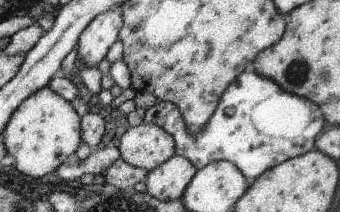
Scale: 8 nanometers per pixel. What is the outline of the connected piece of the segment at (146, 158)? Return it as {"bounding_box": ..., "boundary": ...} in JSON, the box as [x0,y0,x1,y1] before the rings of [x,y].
{"bounding_box":[117,120,175,172],"boundary":[[[147,120],[136,127],[129,127],[127,131],[121,135],[117,148],[119,149],[119,157],[122,160],[131,166],[144,168],[147,172],[158,167],[161,163],[164,163],[175,153],[175,145],[170,135],[161,127]]]}

